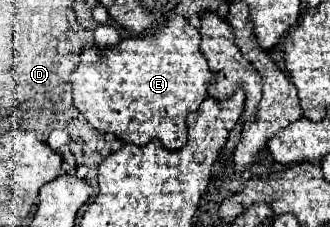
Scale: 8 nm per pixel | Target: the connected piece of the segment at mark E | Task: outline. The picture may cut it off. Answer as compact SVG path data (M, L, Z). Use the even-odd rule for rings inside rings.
M184 16L170 18L170 24L144 36L132 36L120 40L116 46L98 48L84 46L80 64L70 74L68 84L72 86L72 104L84 114L84 118L102 134L114 134L122 142L136 146L160 140L168 150L180 150L186 144L186 116L196 110L208 96L208 84L214 74L208 70L206 58L200 52L200 34L188 24Z

